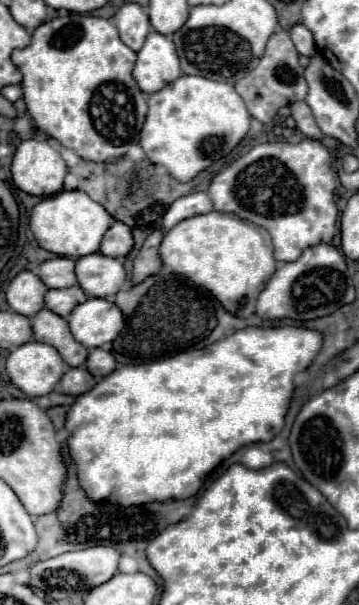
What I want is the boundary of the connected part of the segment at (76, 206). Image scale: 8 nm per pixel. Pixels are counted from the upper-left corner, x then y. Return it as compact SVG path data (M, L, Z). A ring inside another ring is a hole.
M61 190L49 198L43 198L39 204L33 206L29 228L41 248L59 256L81 258L97 252L101 236L107 232L111 222L113 218L107 214L107 210L101 204L93 202L85 192Z

